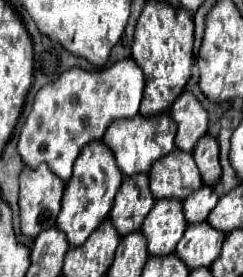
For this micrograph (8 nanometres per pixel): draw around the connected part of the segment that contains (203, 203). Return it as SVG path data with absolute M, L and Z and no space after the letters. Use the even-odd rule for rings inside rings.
M203 185L199 187L193 195L189 195L189 199L183 201L183 209L185 209L185 219L189 223L201 223L207 219L207 215L211 213L211 209L217 205L219 197L213 191L213 187Z

